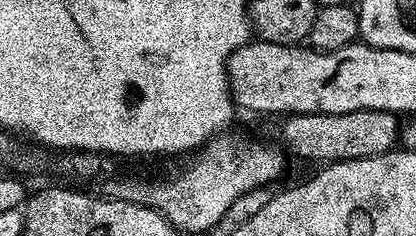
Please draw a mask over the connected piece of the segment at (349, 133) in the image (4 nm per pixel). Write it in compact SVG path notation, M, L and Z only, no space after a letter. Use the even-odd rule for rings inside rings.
M356 110L346 114L290 114L281 126L284 149L316 164L346 162L386 154L399 142L399 118L386 110Z

